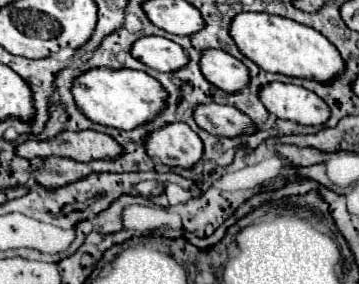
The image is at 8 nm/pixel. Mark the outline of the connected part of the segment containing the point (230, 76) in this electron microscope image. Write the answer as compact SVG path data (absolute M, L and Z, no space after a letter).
M206 48L200 56L204 78L226 92L238 92L248 86L248 68L224 50Z

